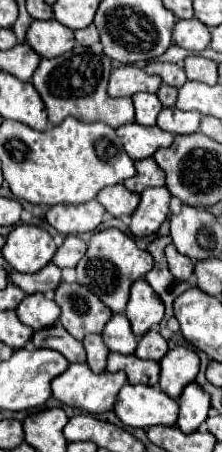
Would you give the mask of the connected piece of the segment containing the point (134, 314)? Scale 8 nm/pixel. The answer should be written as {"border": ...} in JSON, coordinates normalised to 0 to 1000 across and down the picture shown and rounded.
{"border":[[[617,619],[590,633],[590,655],[563,681],[563,699],[590,712],[590,730],[608,743],[644,743],[689,721],[734,708],[734,668],[707,646],[662,628],[662,619]]]}

